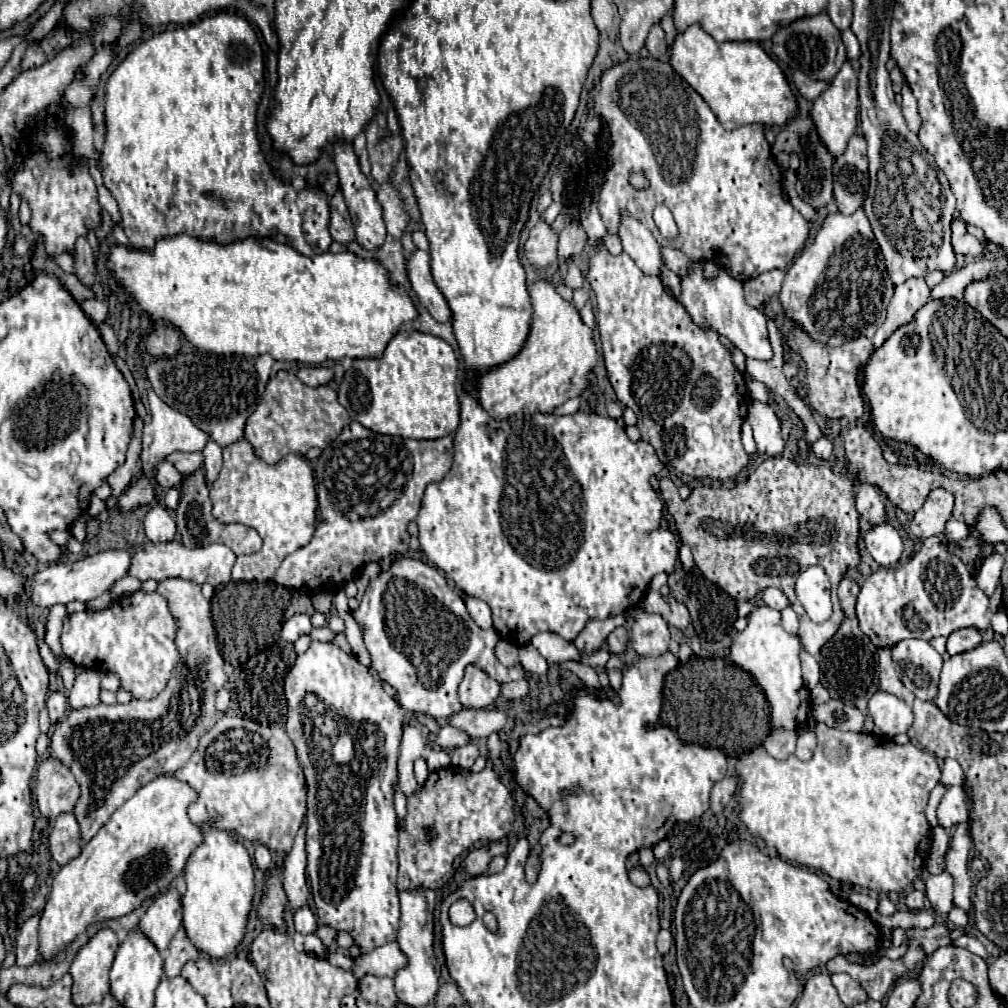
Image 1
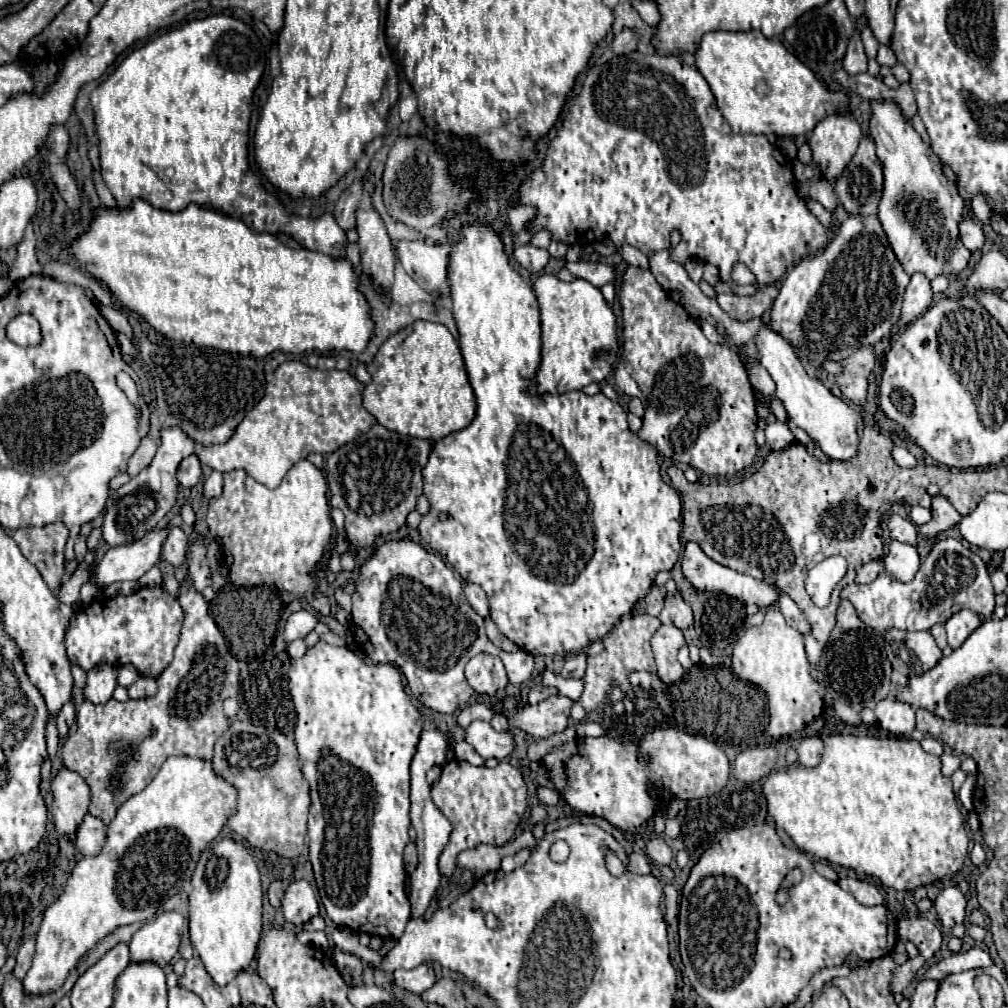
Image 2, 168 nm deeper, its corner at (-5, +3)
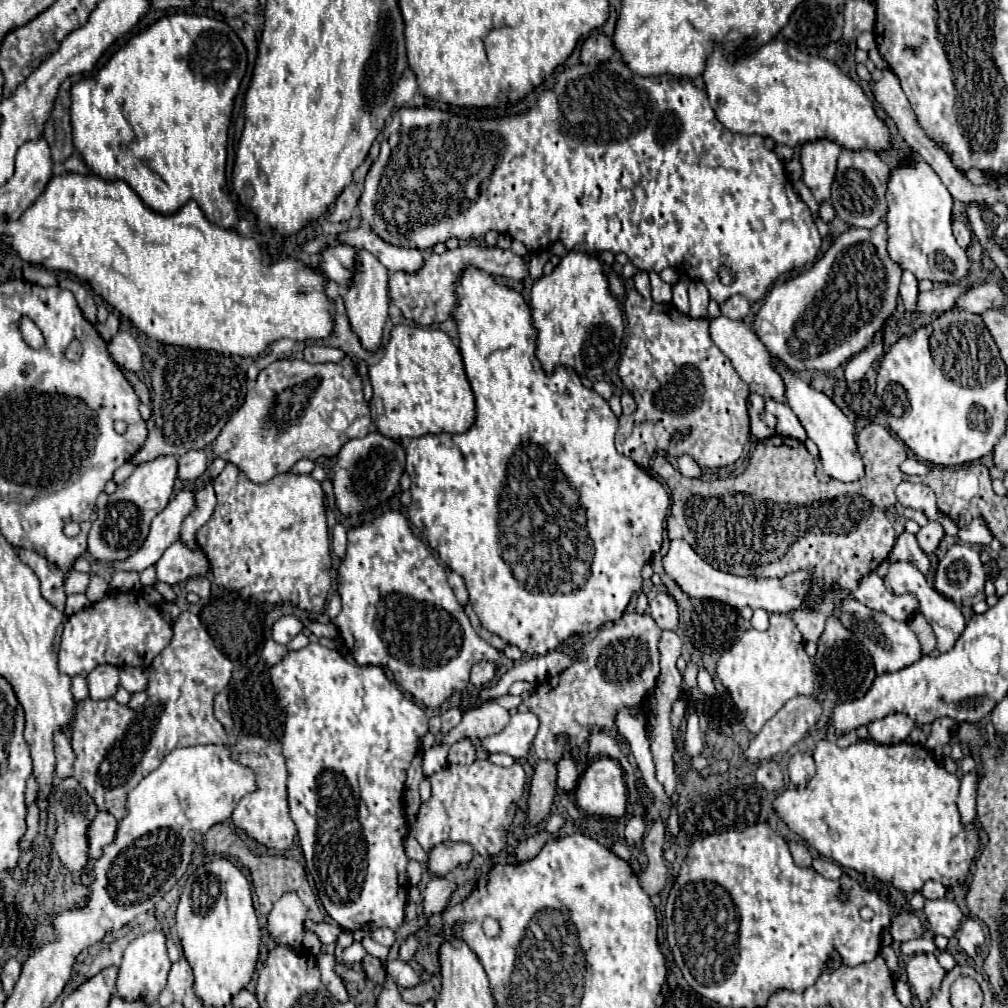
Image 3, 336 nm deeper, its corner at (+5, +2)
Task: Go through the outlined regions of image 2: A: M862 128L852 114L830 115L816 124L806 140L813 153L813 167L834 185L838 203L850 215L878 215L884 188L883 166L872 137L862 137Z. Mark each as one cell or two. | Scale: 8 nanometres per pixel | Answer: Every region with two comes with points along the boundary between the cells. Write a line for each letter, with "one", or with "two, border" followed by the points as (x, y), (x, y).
A: two, border (862, 137), (849, 161), (834, 185)

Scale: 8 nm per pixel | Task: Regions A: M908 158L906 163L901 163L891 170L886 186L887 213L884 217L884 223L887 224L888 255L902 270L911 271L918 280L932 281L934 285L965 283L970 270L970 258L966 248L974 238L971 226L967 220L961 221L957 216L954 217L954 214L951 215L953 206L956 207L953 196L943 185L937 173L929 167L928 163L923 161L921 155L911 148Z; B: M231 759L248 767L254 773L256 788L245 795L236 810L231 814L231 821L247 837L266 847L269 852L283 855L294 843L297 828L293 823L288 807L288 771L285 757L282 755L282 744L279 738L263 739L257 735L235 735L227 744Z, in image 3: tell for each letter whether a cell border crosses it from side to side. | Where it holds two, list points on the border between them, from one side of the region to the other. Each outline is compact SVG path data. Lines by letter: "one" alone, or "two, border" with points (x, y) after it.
A: two, border (953, 216), (951, 232), (956, 242), (965, 249)
B: one

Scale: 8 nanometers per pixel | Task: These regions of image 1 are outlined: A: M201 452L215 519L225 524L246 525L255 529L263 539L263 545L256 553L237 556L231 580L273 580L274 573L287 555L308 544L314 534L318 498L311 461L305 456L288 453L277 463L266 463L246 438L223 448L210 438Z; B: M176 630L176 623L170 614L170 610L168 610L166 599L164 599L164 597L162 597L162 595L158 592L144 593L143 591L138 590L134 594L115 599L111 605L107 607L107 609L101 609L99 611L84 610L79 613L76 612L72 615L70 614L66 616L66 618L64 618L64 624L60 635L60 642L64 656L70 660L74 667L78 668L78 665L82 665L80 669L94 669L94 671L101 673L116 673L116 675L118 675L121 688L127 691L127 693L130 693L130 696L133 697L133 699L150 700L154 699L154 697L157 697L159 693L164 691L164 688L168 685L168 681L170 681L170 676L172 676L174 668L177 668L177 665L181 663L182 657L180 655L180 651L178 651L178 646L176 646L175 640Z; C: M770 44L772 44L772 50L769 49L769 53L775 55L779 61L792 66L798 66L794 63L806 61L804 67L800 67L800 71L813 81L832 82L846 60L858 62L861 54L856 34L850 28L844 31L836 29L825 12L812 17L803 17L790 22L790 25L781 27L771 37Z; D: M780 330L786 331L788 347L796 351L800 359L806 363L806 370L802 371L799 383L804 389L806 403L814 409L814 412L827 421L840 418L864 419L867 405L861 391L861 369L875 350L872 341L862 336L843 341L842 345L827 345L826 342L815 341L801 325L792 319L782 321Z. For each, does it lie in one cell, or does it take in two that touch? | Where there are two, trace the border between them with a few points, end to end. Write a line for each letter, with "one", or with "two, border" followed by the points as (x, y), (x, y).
A: two, border (223, 448), (221, 467), (210, 486)
B: one
C: two, border (841, 31), (840, 37), (847, 59)
D: one

